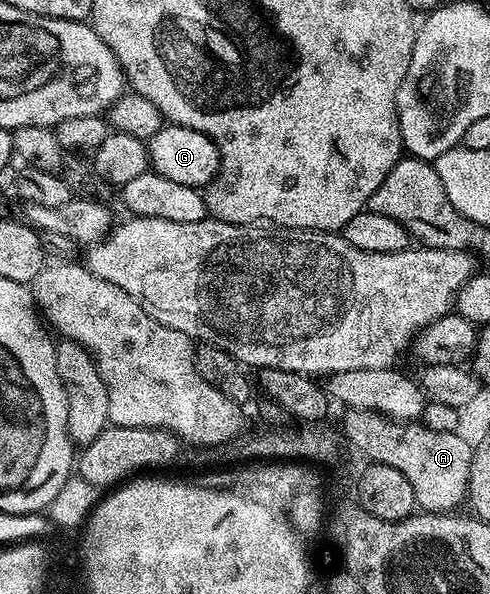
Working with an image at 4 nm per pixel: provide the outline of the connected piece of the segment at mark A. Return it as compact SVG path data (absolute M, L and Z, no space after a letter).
M347 410L346 435L354 442L358 451L367 455L366 459L371 463L383 463L396 469L404 475L404 480L412 485L417 506L426 513L450 513L461 503L465 504L470 490L470 466L474 456L474 447L466 439L458 436L457 430L433 431L422 422L394 422L375 411Z

